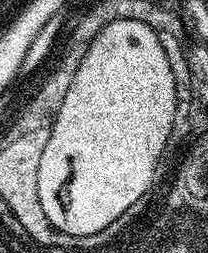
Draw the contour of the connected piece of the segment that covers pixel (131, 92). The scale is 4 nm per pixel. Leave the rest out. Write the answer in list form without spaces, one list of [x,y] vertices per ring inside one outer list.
[[[136,19],[108,22],[98,45],[90,49],[90,57],[69,78],[64,103],[49,128],[48,147],[40,155],[38,172],[40,207],[44,207],[44,215],[54,229],[70,236],[96,235],[152,189],[158,160],[172,141],[178,110],[178,85],[172,79],[172,67],[158,35],[159,30]]]

